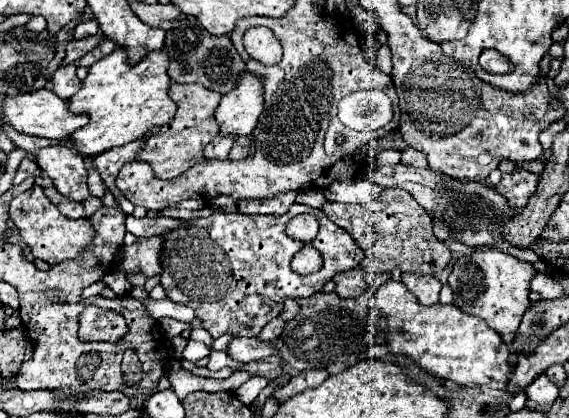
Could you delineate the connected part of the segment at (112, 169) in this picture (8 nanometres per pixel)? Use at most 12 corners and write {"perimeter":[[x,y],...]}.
{"perimeter":[[154,126],[144,138],[106,150],[94,164],[114,196],[116,174],[126,162],[134,162],[148,138],[160,132]]}

